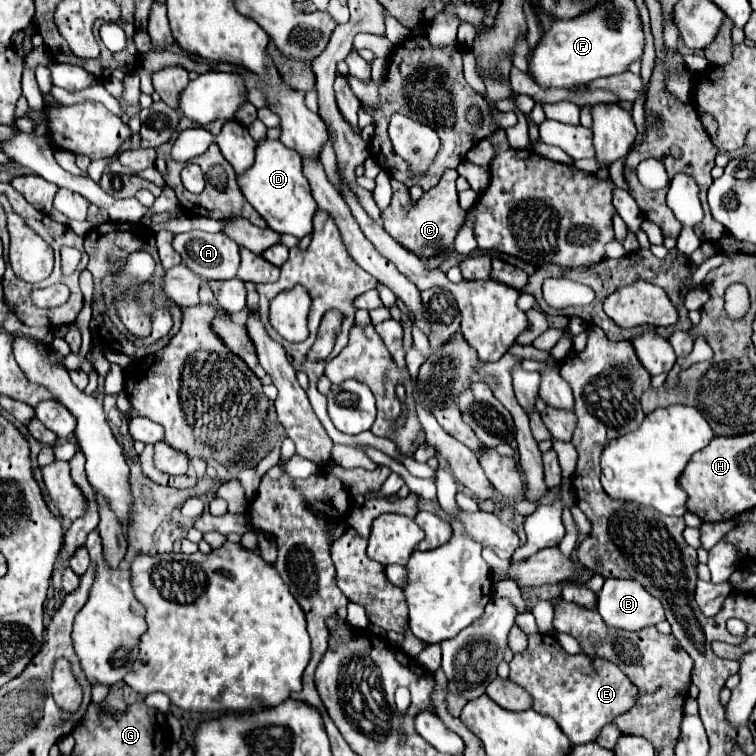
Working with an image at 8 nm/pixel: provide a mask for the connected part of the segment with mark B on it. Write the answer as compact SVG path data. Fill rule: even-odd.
M605 579L603 589L597 593L597 611L609 627L617 627L617 629L625 629L625 631L637 631L637 629L655 625L659 621L665 621L661 601L657 601L653 595L649 595L639 585L639 581Z

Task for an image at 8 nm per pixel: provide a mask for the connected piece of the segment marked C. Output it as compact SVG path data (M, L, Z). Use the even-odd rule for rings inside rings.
M447 169L439 181L439 185L433 187L431 191L423 193L419 203L415 203L413 207L409 205L407 187L403 187L403 183L391 179L391 187L393 187L391 207L381 215L385 231L393 239L397 239L401 245L405 245L409 251L413 251L421 257L431 257L431 255L439 253L441 249L445 249L447 245L451 247L453 239L465 219L465 211L459 207L459 201L457 201L457 189L455 189L457 177L459 175L455 169Z

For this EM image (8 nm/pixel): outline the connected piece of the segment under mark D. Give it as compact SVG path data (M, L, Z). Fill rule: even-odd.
M261 139L255 147L255 163L237 175L237 183L247 197L247 201L257 209L257 213L267 221L267 225L277 233L291 233L297 239L313 233L313 213L317 203L311 197L309 183L301 173L301 155L285 147L279 139Z

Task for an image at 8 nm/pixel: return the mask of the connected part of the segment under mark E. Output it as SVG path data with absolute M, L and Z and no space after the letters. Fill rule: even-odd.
M531 633L527 649L517 653L509 667L509 679L521 685L533 697L533 709L541 715L553 717L559 729L575 745L595 741L601 727L633 707L637 697L637 687L617 665L599 657L585 657L581 653L569 655L557 643L555 635L551 635L549 651L549 637Z

